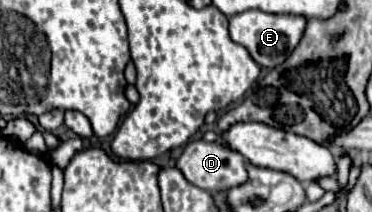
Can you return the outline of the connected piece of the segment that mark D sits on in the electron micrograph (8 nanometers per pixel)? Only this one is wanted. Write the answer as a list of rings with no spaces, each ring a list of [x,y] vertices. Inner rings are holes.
[[[199,139],[199,141],[187,143],[181,157],[177,159],[177,169],[195,187],[205,189],[205,191],[215,191],[215,193],[217,191],[227,191],[233,185],[241,185],[247,179],[245,159],[241,159],[241,155],[237,155],[237,151],[229,149],[225,143],[219,143],[219,141],[207,143],[203,139]]]

